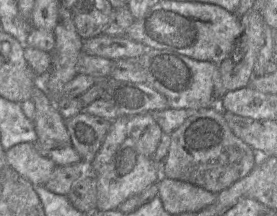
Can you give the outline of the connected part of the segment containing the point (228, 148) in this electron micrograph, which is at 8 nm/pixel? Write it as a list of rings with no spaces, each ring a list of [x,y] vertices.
[[[219,106],[191,111],[185,122],[170,135],[171,141],[164,164],[164,177],[194,184],[215,194],[247,176],[260,159],[258,153],[232,132],[224,117],[224,111]]]

